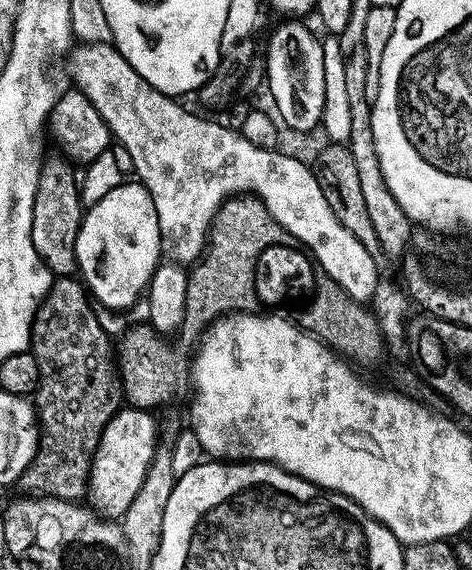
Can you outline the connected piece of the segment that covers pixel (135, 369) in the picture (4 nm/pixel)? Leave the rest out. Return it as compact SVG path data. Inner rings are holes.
M252 193L234 195L215 213L213 224L209 227L209 238L206 242L201 258L192 264L188 272L187 301L185 302L185 316L181 322L180 331L176 332L177 344L169 343L166 336L160 331L153 330L152 326L133 327L118 342L115 347L115 358L117 360L117 374L121 377L121 390L123 399L130 407L139 411L152 412L153 407L161 407L164 403L172 401L176 395L181 395L190 390L191 387L191 356L195 348L201 342L210 323L221 318L222 315L234 313L253 313L258 310L261 303L261 295L257 292L257 275L261 279L273 279L289 270L289 275L297 279L301 271L297 267L313 267L315 260L313 255L287 229L280 227L271 217L271 213L263 206L260 199Z

